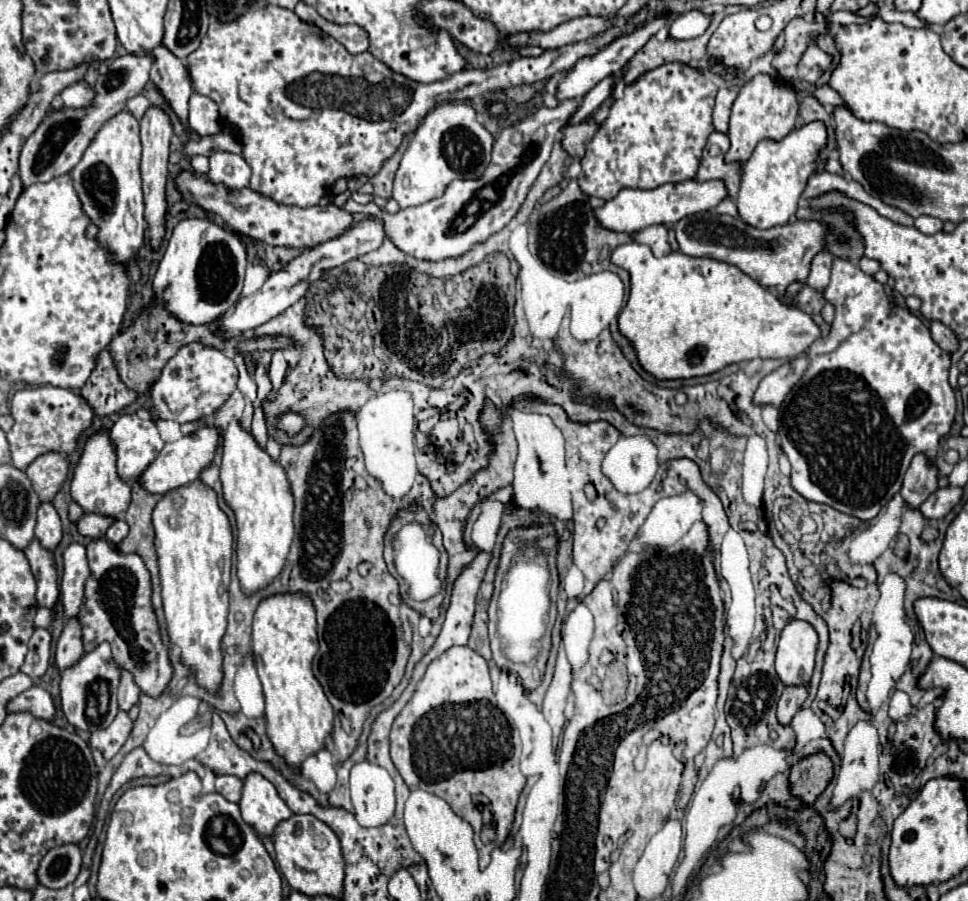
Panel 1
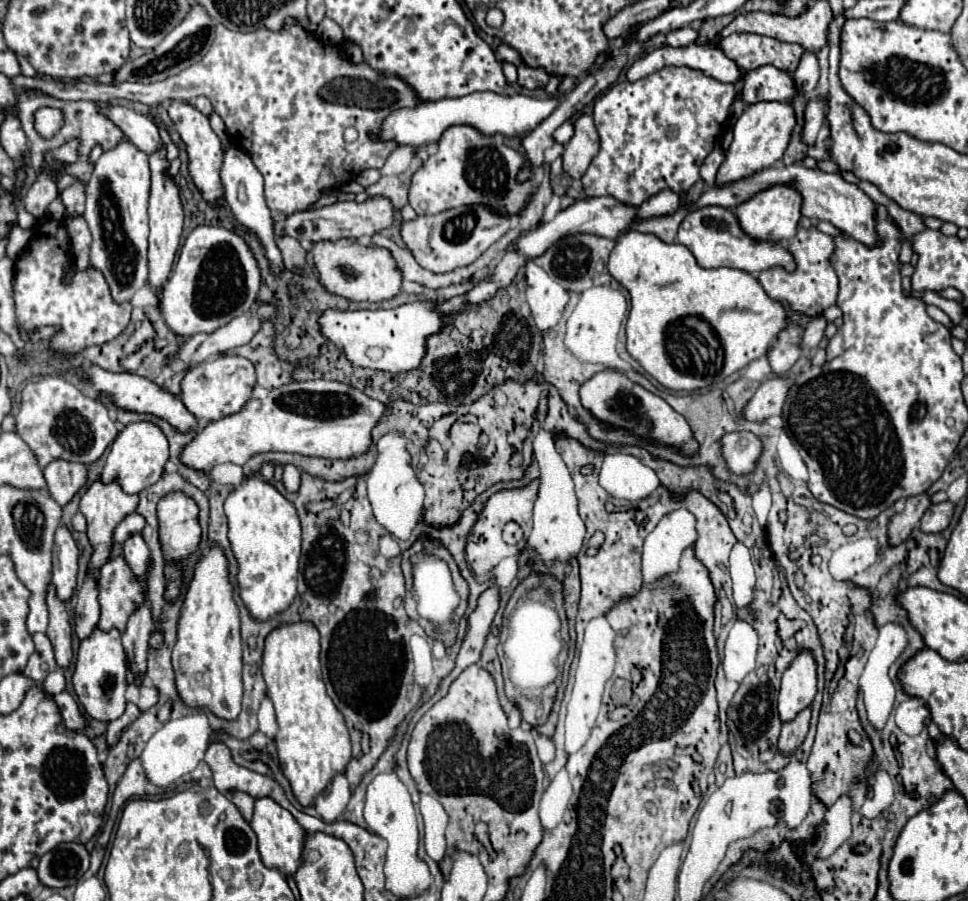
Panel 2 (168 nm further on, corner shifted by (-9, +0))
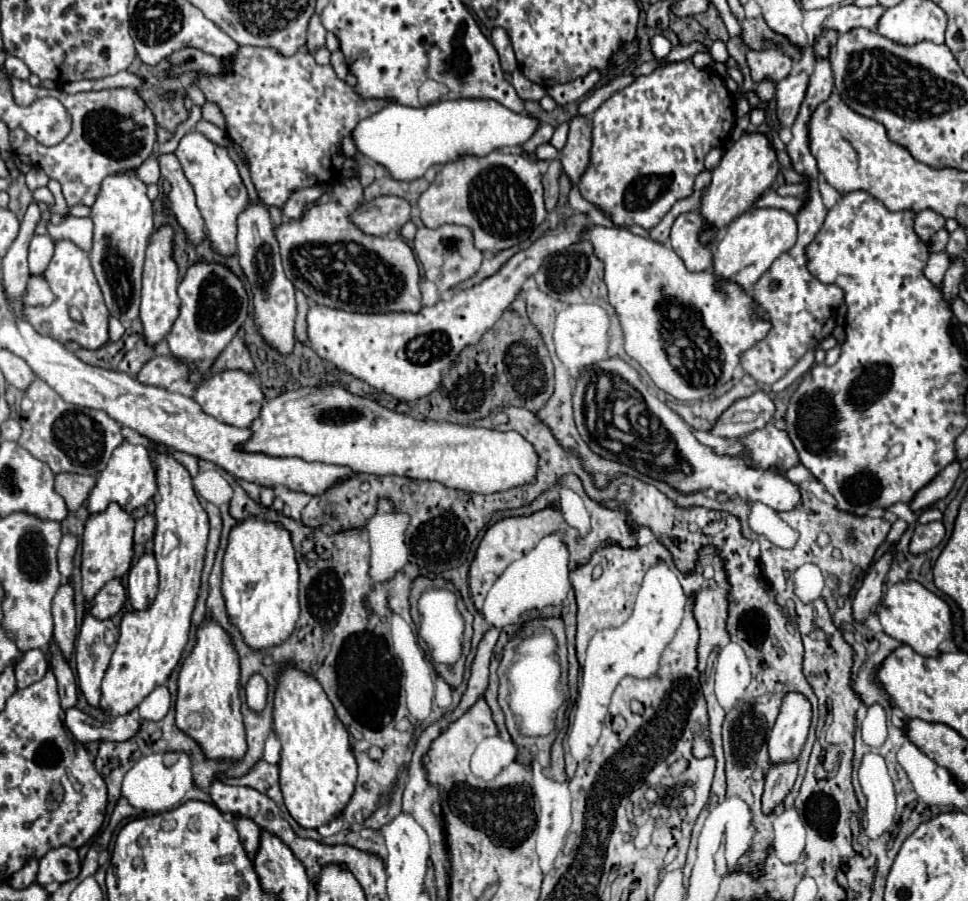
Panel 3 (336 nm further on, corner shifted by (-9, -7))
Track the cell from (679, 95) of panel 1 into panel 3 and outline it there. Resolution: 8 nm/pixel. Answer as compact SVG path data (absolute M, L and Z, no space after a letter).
M691 60L667 64L647 76L639 76L631 86L607 98L591 116L593 148L591 166L583 174L581 196L601 206L605 214L619 226L639 224L645 230L653 228L671 206L693 192L697 174L703 172L703 158L711 148L723 146L731 126L735 124L735 100L723 78L713 70L699 70Z

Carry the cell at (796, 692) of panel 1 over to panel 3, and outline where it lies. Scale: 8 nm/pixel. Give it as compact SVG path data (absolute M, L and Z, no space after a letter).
M797 762L791 764L773 764L765 776L765 792L763 792L763 812L771 812L793 788L797 778Z

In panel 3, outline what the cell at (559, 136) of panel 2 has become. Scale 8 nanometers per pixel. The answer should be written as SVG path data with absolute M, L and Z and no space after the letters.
M541 144L535 154L537 154L539 160L555 160L555 158L559 158L559 150L553 144Z

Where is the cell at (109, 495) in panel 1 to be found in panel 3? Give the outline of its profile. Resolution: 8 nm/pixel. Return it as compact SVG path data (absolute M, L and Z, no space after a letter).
M109 504L107 510L89 514L85 522L85 532L81 538L81 546L83 546L83 564L81 564L83 588L81 592L85 596L87 612L91 610L91 600L95 598L95 592L99 592L99 588L103 588L109 580L121 578L123 574L129 572L131 560L133 560L133 526L135 526L135 520L119 504Z

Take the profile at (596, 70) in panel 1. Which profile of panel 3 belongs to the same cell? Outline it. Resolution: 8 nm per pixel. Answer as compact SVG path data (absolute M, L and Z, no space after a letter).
M443 100L423 108L391 104L361 120L353 130L353 142L363 156L385 166L393 178L415 180L429 166L453 162L461 154L487 156L503 146L523 146L537 126L531 114L517 114L495 100Z

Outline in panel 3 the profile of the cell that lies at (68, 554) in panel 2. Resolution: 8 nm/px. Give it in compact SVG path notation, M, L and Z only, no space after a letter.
M63 582L53 598L53 618L55 618L55 634L53 640L61 648L63 656L69 660L75 644L75 608L73 608L73 586L69 582Z

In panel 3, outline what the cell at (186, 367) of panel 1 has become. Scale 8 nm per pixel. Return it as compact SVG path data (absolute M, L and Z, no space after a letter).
M221 370L201 380L193 400L203 408L203 412L207 412L209 416L215 416L219 422L237 426L237 428L249 428L251 422L259 416L259 410L263 404L263 392L257 380L253 378L253 374L243 370Z

